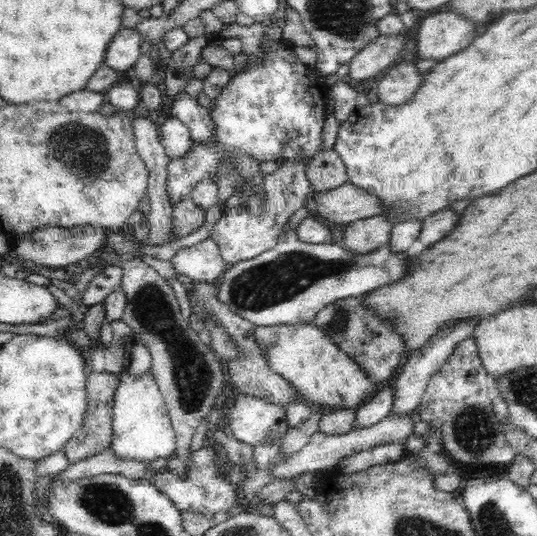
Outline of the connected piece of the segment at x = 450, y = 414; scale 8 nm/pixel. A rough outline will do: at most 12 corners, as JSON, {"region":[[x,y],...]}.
{"region":[[476,341],[430,377],[418,421],[459,466],[517,452],[488,396]]}

